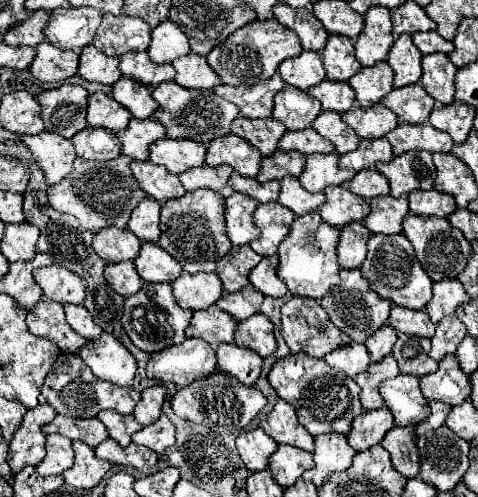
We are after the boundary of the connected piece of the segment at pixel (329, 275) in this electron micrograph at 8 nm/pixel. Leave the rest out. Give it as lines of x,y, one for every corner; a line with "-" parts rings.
319,212
295,216
285,242
279,246
279,278
293,294
321,300
331,286
339,284
341,266
337,264
337,242
339,228
331,228
331,224
323,222

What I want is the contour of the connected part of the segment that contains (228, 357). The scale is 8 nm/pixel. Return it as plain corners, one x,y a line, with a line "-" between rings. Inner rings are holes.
219,344
217,346
217,368
241,380
247,386
253,386
261,374
263,358
249,348
237,344

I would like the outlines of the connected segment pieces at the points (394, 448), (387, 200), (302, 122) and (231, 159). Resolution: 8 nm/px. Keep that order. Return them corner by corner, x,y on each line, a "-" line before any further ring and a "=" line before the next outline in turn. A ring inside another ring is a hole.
393,426
381,446
391,454
391,462
405,478
417,478
421,470
415,426
=
407,196
373,198
369,206
371,206
371,212
363,220
369,232
373,234
399,234
401,232
401,222
409,214
=
285,86
275,96
273,118
283,122
287,130
311,128
319,112
321,112
321,102
295,86
=
227,134
223,138
215,138
205,154
205,164
209,166
221,166
221,164
229,164
231,168
235,168
241,176
249,176
255,178
259,172
259,164
261,164
261,154
255,152
255,148
245,142
243,138
235,136
235,134

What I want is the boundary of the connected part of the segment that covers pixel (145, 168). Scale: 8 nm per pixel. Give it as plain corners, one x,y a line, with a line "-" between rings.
151,160
145,162
131,162
131,172
139,184
141,190
147,192
147,196
155,200
169,200
169,198
179,198
185,194
179,176
167,172
163,166
153,164

